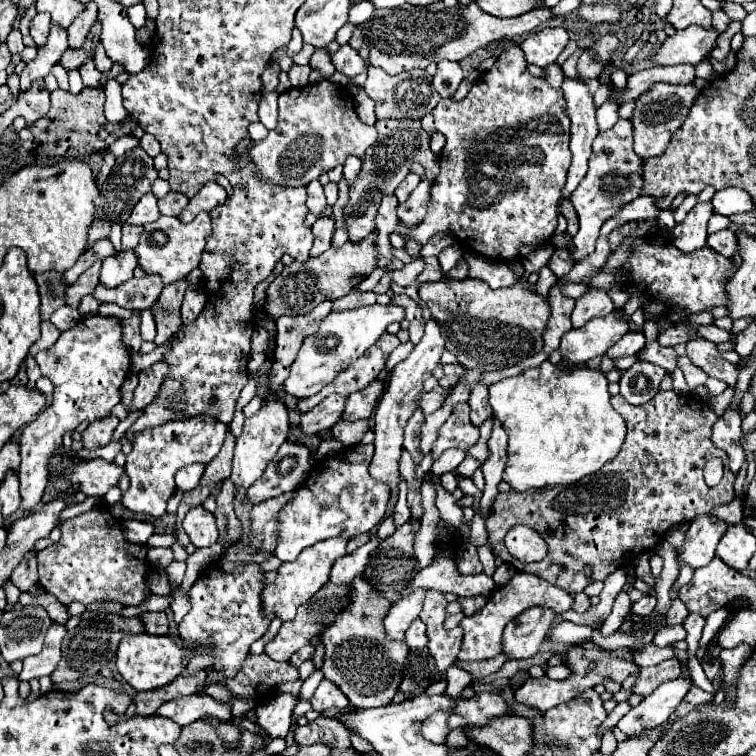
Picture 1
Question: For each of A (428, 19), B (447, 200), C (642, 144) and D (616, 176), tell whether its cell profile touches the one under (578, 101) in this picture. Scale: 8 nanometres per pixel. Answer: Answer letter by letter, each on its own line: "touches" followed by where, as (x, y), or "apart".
A: apart
B: touches (568, 142)
C: apart
D: touches (588, 165)

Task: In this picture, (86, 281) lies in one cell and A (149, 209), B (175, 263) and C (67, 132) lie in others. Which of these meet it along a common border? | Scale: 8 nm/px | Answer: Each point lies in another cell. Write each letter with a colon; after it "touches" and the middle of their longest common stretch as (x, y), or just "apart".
A: apart
B: apart
C: apart

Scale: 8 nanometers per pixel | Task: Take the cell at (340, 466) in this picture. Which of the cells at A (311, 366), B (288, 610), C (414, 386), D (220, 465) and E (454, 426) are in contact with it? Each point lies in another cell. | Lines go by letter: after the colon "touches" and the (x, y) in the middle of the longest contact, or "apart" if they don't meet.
A: apart
B: touches (318, 542)
C: touches (371, 473)
D: apart
E: apart

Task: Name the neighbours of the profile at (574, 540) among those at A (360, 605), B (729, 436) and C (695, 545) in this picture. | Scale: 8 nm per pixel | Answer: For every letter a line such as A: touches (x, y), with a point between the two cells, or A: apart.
A: apart
B: touches (715, 445)
C: touches (699, 515)

